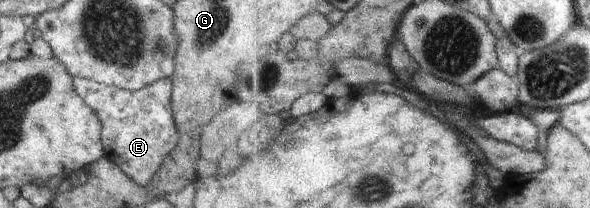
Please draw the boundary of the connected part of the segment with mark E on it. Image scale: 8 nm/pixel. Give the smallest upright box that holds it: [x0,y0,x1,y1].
[75,77,178,186]

